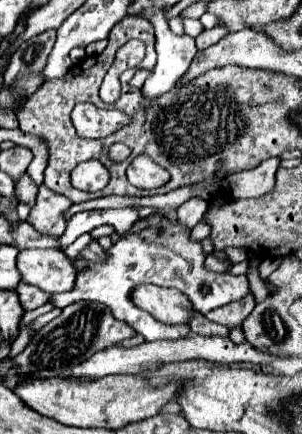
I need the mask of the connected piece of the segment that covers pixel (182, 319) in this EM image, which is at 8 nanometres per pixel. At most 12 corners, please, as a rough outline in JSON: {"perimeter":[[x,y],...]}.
{"perimeter":[[138,286],[134,302],[170,326],[188,324],[192,302],[174,288]]}

